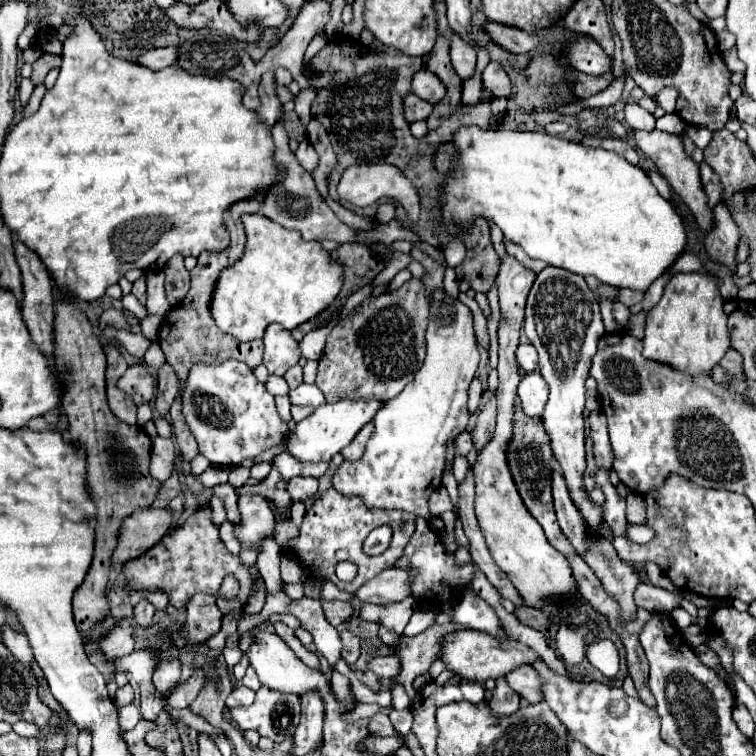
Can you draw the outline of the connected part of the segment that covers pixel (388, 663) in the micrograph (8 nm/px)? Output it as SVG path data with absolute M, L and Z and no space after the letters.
M378 656L368 664L368 668L380 678L396 678L400 672L400 660L394 656Z

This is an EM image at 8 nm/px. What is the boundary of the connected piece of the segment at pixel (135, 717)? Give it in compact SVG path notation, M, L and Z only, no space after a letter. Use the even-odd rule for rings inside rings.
M128 704L128 706L124 706L124 708L120 710L120 718L118 718L120 730L122 730L122 732L126 732L126 730L134 728L134 726L138 724L138 720L140 720L140 718L142 718L142 716L140 716L140 710L138 710L138 706L134 706L134 704Z

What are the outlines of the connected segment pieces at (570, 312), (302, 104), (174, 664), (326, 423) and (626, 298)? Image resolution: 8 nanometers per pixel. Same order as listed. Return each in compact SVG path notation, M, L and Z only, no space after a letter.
M546 266L538 276L528 294L524 332L530 344L540 354L540 374L550 386L550 398L542 416L544 428L550 436L554 458L558 460L562 474L568 484L572 502L576 504L582 520L586 524L586 534L590 540L602 536L604 518L602 510L596 508L584 490L586 474L586 452L584 452L584 404L586 404L586 378L590 362L596 354L600 336L604 334L604 324L598 308L598 298L586 286L584 278L562 268Z
M308 86L308 88L300 90L300 94L294 100L296 102L296 112L298 112L298 116L300 116L300 120L304 124L310 122L310 104L312 104L312 98L316 98L316 90L312 86Z
M178 658L162 660L158 670L154 672L154 686L162 696L166 696L166 692L170 692L176 686L178 678L180 678L180 662L178 662Z
M340 400L336 404L324 404L314 410L312 416L304 418L296 424L294 432L288 436L288 452L294 454L300 462L328 462L334 454L346 448L354 436L376 416L376 412L384 406L382 400Z
M620 290L620 294L616 294L616 300L618 300L618 302L622 302L624 306L638 304L642 298L644 298L644 294L634 292L634 290Z

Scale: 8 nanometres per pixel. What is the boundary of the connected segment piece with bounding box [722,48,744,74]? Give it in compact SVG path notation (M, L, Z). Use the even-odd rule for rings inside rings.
M728 50L728 54L722 54L724 56L724 62L726 66L730 68L730 72L742 72L744 74L744 64L740 62L740 58L736 56L736 50Z

